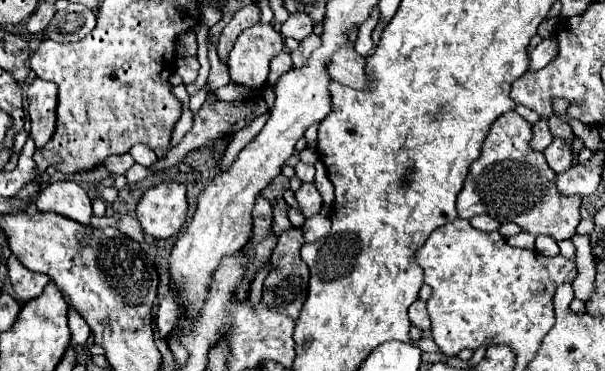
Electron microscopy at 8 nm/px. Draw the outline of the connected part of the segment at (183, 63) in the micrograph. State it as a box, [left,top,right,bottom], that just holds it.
[176,56,200,84]

